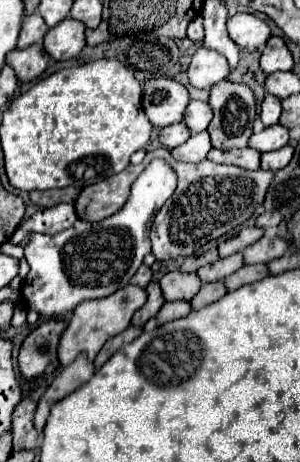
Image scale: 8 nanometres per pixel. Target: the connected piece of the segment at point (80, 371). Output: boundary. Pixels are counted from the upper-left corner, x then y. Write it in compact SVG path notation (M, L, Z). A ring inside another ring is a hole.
M77 357L71 365L67 365L65 369L61 369L61 373L47 387L47 391L43 393L43 397L41 397L39 405L37 405L37 411L35 411L35 429L39 433L43 433L43 427L45 427L45 421L49 417L51 405L55 405L63 397L71 395L73 391L77 391L91 377L93 377L93 363L87 361L87 357Z

